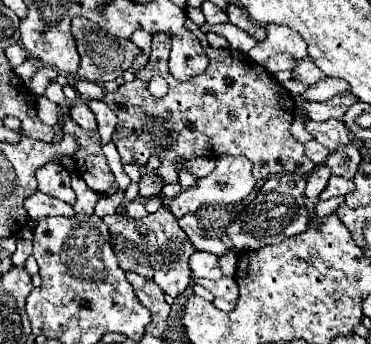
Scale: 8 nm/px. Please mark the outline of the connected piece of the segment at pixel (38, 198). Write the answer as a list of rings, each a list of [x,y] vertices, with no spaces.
[[[36,192],[30,198],[26,198],[24,206],[26,206],[28,216],[32,220],[38,220],[38,218],[44,218],[44,216],[66,216],[66,218],[72,218],[76,214],[70,204],[66,204],[62,200],[56,200],[56,198],[50,198],[50,196],[42,194],[42,192]]]

